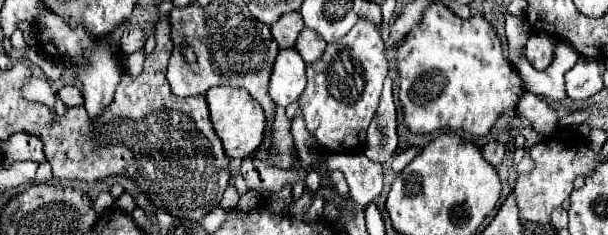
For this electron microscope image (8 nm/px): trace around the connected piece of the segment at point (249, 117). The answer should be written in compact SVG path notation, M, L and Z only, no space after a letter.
M230 86L210 88L204 94L204 98L208 102L214 132L222 140L226 156L228 158L252 156L256 152L256 148L262 144L264 126L266 126L266 116L264 116L264 110L260 108L260 104L256 100L252 100L252 96L248 96L248 92L244 92L242 88L230 88Z

